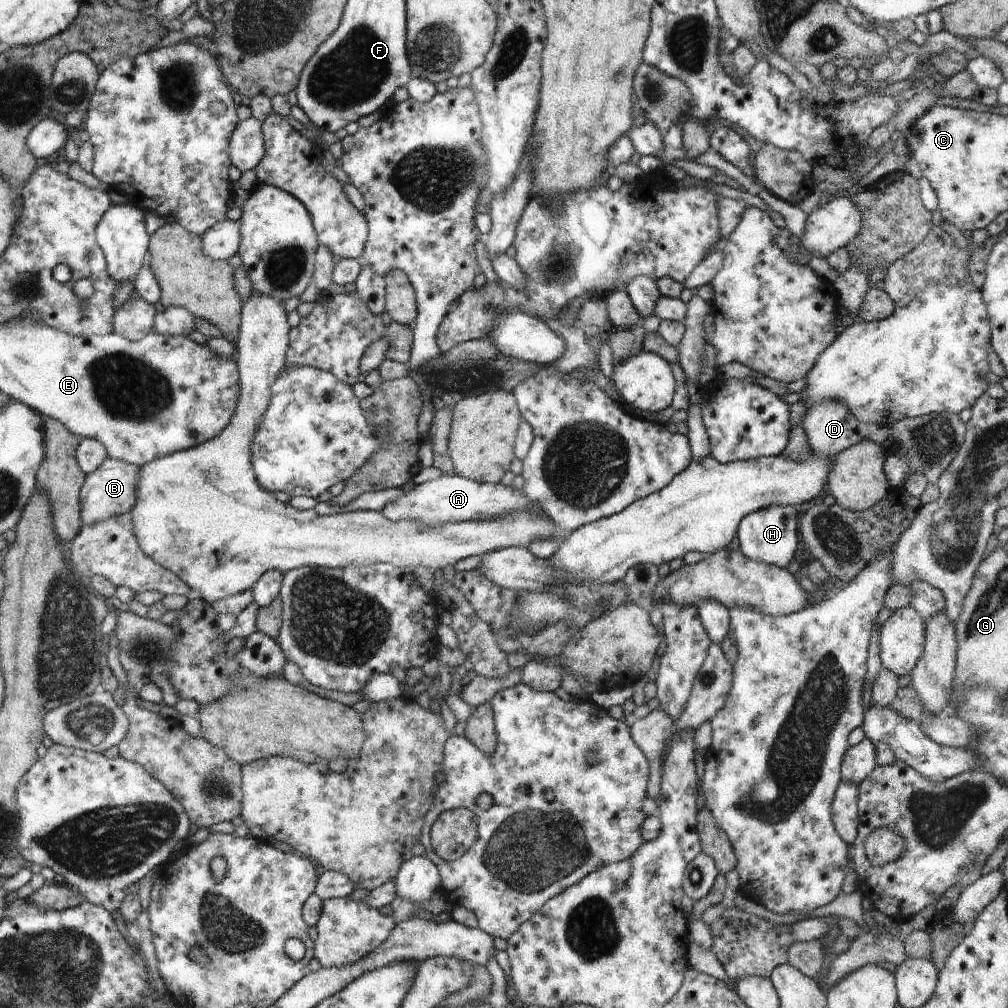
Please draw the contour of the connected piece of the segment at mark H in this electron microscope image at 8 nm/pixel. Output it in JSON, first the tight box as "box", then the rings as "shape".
{"box":[737,505,798,569],"shape":[[[772,505],[751,512],[743,516],[737,528],[739,549],[747,559],[786,569],[798,548],[797,522],[796,509],[792,505]]]}

